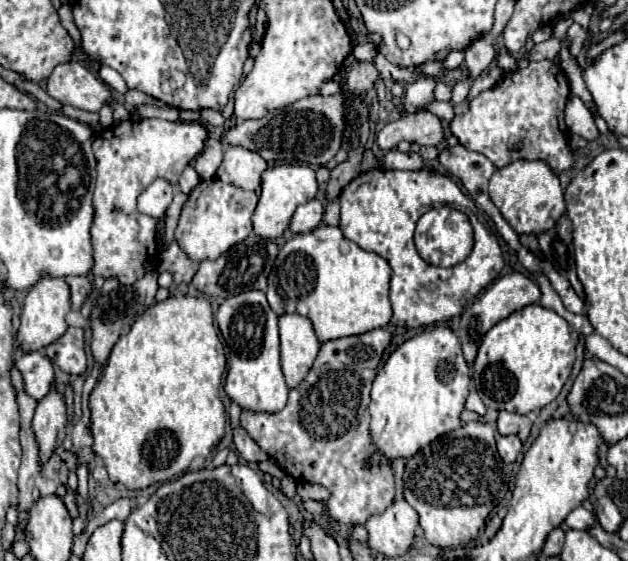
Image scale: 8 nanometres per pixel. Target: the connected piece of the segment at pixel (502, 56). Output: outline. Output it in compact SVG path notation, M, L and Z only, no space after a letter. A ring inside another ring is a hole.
M495 46L495 50L497 50L497 64L505 70L505 72L515 72L517 68L519 68L519 62L509 54L509 52L501 52L499 50L499 46Z

